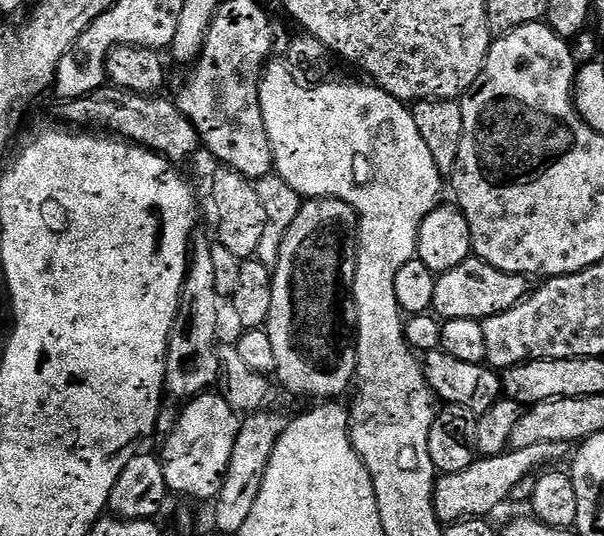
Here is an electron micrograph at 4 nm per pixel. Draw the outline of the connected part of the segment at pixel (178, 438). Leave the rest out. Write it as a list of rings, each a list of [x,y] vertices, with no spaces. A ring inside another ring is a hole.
[[[201,394],[191,397],[184,413],[176,420],[168,441],[164,444],[164,453],[158,459],[164,471],[164,482],[169,493],[189,496],[192,500],[215,501],[222,490],[226,470],[230,466],[230,454],[238,438],[241,417],[233,410],[223,395]]]

